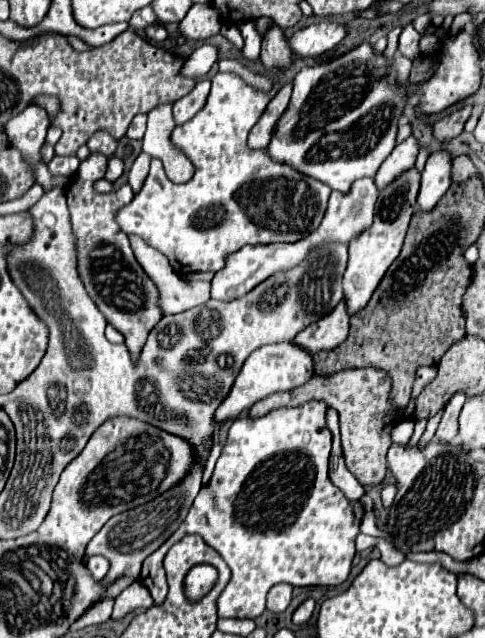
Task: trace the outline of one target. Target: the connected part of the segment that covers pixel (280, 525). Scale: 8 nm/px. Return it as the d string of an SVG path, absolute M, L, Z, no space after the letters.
M308 401L304 405L298 405L298 407L280 407L280 409L274 409L262 417L256 417L256 419L248 419L248 417L240 417L232 423L230 431L228 431L228 441L224 445L224 451L216 463L216 469L214 469L214 475L212 475L212 481L208 487L202 487L202 491L198 493L198 497L194 499L192 503L192 509L188 513L188 517L182 521L182 525L178 527L178 531L158 549L154 551L152 555L146 557L144 561L144 567L142 567L142 583L148 587L152 599L154 599L154 605L162 605L164 599L166 599L166 593L168 593L168 583L166 583L166 577L164 577L164 567L162 567L162 559L164 555L168 553L168 549L180 541L184 535L190 535L190 533L198 533L204 537L204 541L226 561L226 565L230 567L232 571L232 577L228 581L228 585L224 587L224 591L220 593L218 601L216 601L216 607L218 607L218 615L220 617L236 617L236 619L256 619L264 613L266 609L266 595L268 591L278 585L278 583L288 583L292 587L310 587L310 585L340 585L346 581L346 577L350 575L350 569L352 569L352 559L356 555L356 547L354 547L354 541L356 541L356 535L360 533L360 523L362 523L362 517L364 517L364 507L360 505L360 501L350 501L346 499L346 495L338 489L338 487L332 485L332 481L328 479L328 457L330 457L330 443L332 443L332 433L330 429L326 427L326 411L328 411L328 405L326 403L320 403L320 401Z

